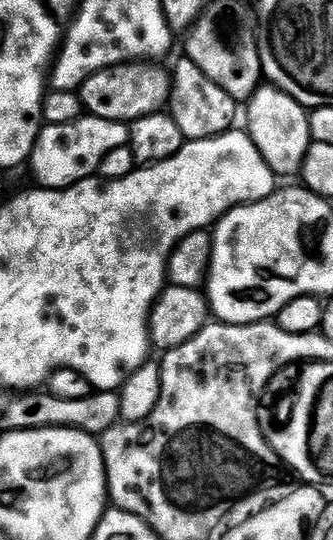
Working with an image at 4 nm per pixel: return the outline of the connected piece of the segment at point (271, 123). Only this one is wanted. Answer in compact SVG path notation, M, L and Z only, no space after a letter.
M263 84L246 103L245 109L247 109L246 133L251 135L253 144L257 144L265 164L269 164L269 168L276 176L298 175L303 169L303 161L312 144L307 119L308 107L293 100L293 96L281 92L277 87Z

